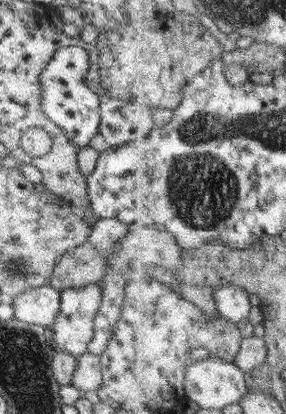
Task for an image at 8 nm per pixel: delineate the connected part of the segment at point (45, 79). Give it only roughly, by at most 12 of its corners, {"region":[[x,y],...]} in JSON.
{"region":[[57,49],[39,106],[76,148],[97,131],[101,98],[84,85],[89,56]]}

